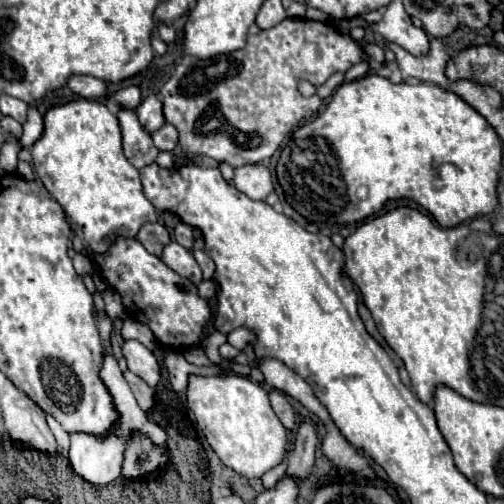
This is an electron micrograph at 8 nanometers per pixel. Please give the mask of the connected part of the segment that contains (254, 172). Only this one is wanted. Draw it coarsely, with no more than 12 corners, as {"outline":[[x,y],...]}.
{"outline":[[267,166],[235,168],[233,184],[251,200],[265,200],[271,190]]}

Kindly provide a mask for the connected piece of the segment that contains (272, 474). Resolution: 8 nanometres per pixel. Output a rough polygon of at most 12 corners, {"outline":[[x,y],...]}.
{"outline":[[283,461],[262,477],[264,489],[275,486],[287,469],[288,461]]}

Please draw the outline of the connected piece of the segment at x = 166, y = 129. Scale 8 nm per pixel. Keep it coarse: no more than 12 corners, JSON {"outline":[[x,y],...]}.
{"outline":[[165,124],[153,132],[155,146],[173,152],[177,146],[177,130]]}

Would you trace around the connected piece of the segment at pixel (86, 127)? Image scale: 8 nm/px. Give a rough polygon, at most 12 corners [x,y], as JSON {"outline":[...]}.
{"outline":[[47,110],[37,176],[89,248],[157,222],[119,120]]}

